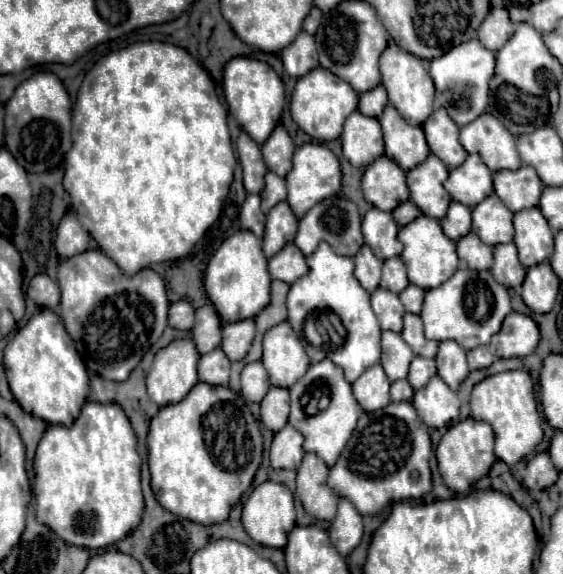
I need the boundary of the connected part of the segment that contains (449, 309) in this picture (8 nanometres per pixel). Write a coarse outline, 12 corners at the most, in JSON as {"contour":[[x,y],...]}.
{"contour":[[490,271],[426,291],[426,337],[488,345],[510,311]]}

